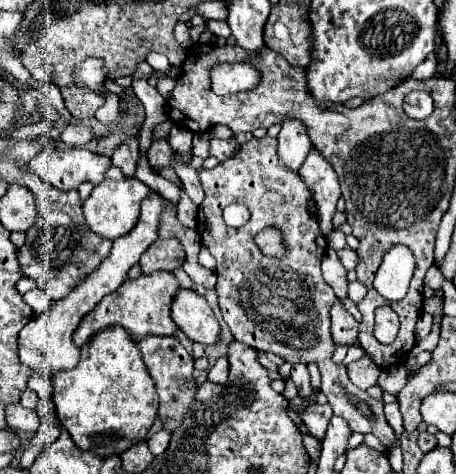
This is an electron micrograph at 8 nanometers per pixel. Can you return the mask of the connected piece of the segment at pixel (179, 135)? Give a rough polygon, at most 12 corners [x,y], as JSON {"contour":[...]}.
{"contour":[[178,124],[170,130],[172,150],[192,150],[192,132]]}

